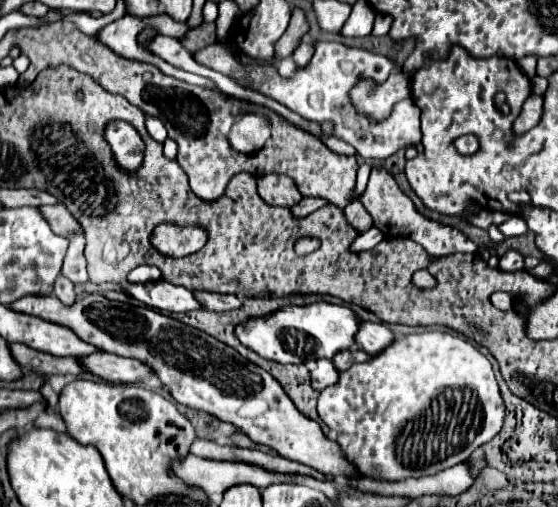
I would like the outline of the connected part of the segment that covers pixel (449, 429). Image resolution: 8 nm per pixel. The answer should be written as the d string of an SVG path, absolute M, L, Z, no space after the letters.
M421 332L395 338L371 360L339 372L337 384L321 390L317 404L321 420L337 432L337 442L347 458L353 458L365 470L365 476L379 480L419 478L465 462L475 448L501 430L503 410L491 362L471 342L449 332Z

